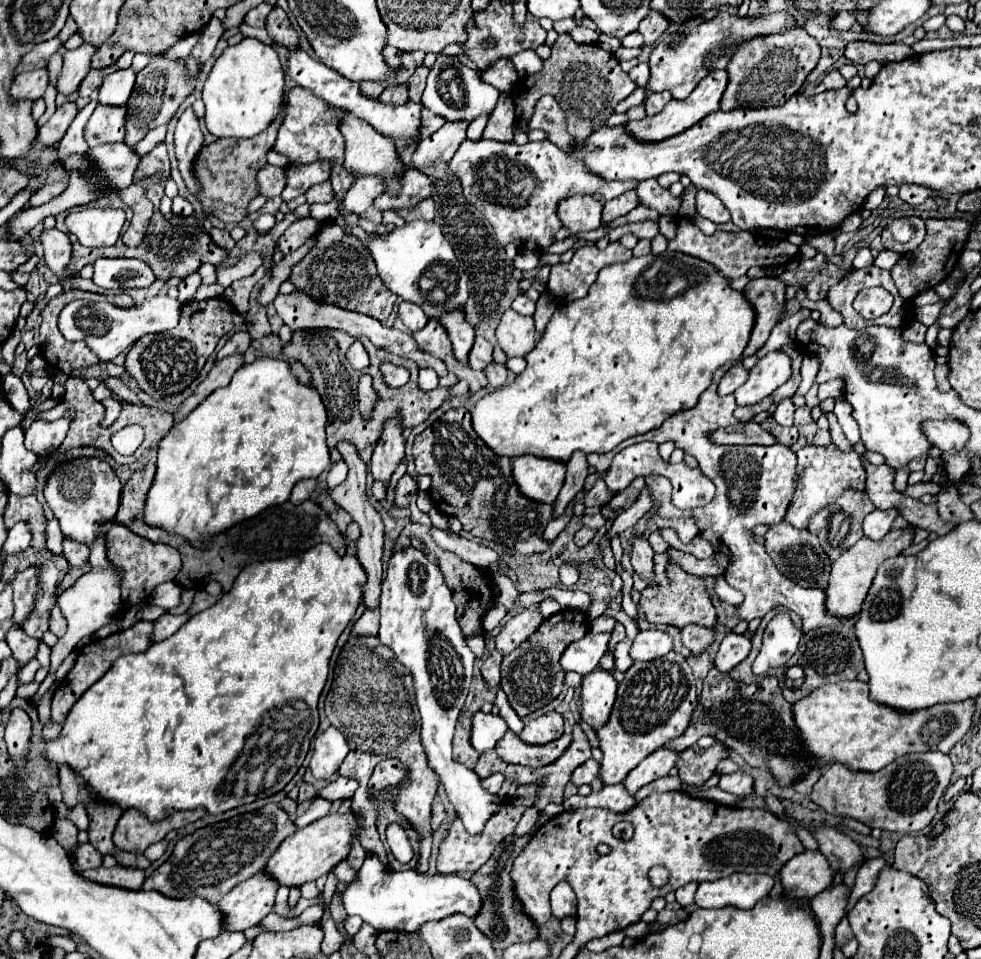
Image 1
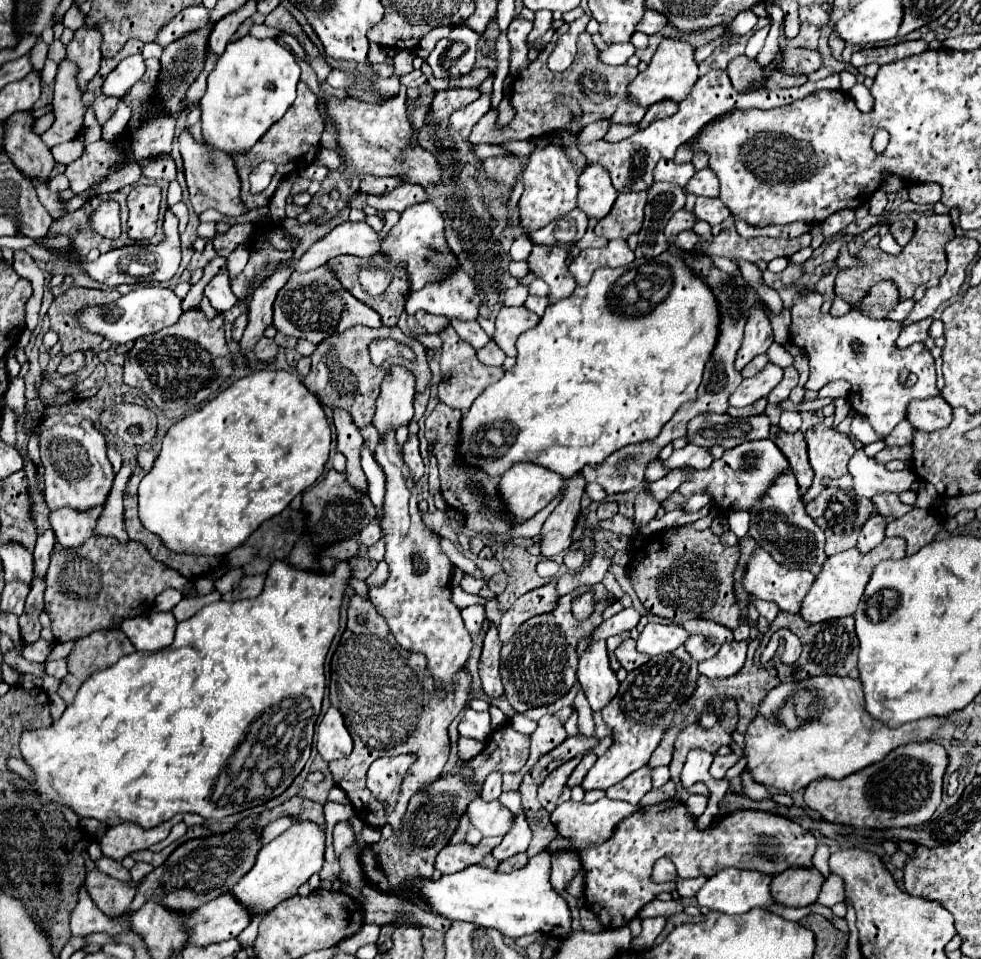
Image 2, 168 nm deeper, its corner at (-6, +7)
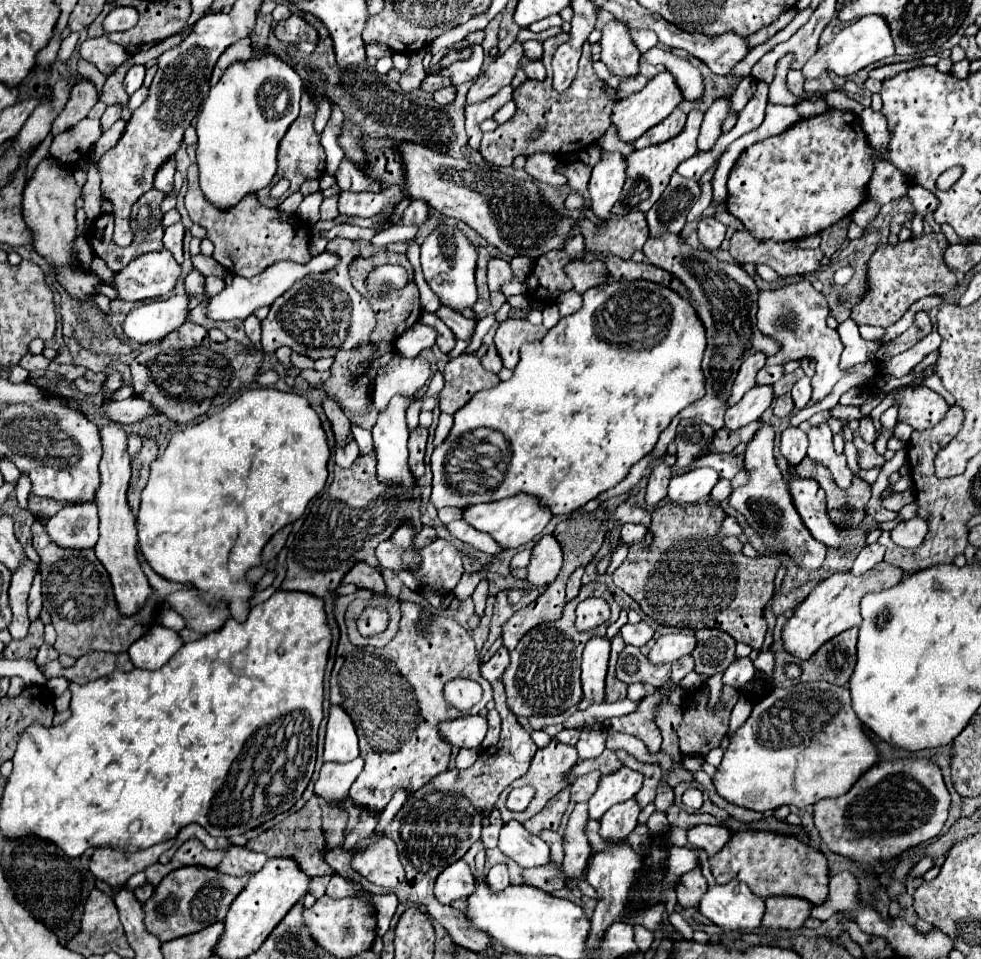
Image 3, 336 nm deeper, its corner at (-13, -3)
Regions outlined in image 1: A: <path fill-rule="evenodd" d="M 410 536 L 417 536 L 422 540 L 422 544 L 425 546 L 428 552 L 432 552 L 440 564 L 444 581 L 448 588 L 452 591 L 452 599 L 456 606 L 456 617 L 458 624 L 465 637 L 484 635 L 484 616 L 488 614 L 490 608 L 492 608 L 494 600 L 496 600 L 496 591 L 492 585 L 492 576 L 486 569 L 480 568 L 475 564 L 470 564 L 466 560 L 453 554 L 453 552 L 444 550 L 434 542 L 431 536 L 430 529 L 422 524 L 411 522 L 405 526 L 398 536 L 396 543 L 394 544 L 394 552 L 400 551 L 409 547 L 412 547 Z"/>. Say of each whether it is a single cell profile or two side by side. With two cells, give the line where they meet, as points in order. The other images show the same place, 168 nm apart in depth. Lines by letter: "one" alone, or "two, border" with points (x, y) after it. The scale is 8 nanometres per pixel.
A: one

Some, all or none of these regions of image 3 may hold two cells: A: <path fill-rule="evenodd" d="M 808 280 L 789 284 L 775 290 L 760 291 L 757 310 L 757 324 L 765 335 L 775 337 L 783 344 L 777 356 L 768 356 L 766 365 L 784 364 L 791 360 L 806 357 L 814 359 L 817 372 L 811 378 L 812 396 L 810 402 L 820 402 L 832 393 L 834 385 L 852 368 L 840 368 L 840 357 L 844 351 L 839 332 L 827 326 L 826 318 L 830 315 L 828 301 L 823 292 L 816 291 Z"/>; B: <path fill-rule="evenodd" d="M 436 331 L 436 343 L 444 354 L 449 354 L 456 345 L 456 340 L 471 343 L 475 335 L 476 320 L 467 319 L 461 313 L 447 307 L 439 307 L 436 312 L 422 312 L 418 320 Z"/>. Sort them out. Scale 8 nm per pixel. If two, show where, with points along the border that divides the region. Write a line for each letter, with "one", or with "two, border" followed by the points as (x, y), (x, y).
A: one
B: two, border (436, 311), (436, 314), (456, 339)

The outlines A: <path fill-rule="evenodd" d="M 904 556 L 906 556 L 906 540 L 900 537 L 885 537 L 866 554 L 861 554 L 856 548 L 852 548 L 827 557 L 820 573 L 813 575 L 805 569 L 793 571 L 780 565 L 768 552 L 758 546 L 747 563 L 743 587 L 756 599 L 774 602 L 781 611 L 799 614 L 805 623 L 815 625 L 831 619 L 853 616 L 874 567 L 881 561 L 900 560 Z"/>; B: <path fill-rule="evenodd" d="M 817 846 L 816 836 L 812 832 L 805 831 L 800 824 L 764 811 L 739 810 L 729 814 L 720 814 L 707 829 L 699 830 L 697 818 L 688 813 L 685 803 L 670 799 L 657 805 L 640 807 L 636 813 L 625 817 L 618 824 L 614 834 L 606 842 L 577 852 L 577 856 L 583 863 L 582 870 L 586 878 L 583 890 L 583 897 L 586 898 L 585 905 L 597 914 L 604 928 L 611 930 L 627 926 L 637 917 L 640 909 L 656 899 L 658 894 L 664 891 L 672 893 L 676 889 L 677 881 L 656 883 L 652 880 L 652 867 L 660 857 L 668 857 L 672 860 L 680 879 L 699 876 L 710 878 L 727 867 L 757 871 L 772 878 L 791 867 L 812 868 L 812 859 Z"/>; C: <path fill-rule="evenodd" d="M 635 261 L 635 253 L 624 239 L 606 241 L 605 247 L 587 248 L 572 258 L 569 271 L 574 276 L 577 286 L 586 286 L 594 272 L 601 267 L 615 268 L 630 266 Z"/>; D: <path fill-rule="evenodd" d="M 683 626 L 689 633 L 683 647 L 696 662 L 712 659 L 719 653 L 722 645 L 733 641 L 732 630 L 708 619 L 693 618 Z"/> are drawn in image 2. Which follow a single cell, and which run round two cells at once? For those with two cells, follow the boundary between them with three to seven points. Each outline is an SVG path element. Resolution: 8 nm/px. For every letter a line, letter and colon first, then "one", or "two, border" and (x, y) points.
A: two, border (815, 575), (811, 586), (799, 603), (799, 613)
B: one
C: one
D: one

